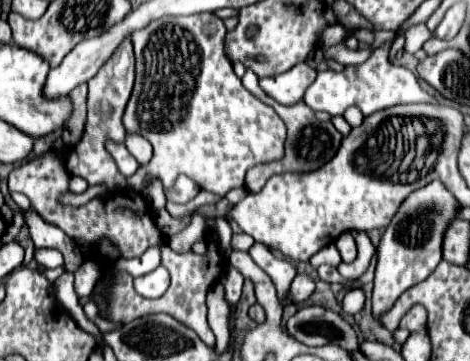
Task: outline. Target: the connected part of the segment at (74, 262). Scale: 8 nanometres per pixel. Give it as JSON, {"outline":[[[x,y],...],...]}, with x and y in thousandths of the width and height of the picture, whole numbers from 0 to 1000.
{"outline":[[[70,579],[53,584],[53,618],[62,623],[62,640],[66,640],[66,662],[74,673],[79,690],[91,690],[91,684],[117,684],[134,701],[138,712],[138,740],[143,751],[160,751],[181,717],[172,706],[172,695],[160,684],[160,668],[138,651],[126,629],[100,618],[83,590],[74,590]]]}

